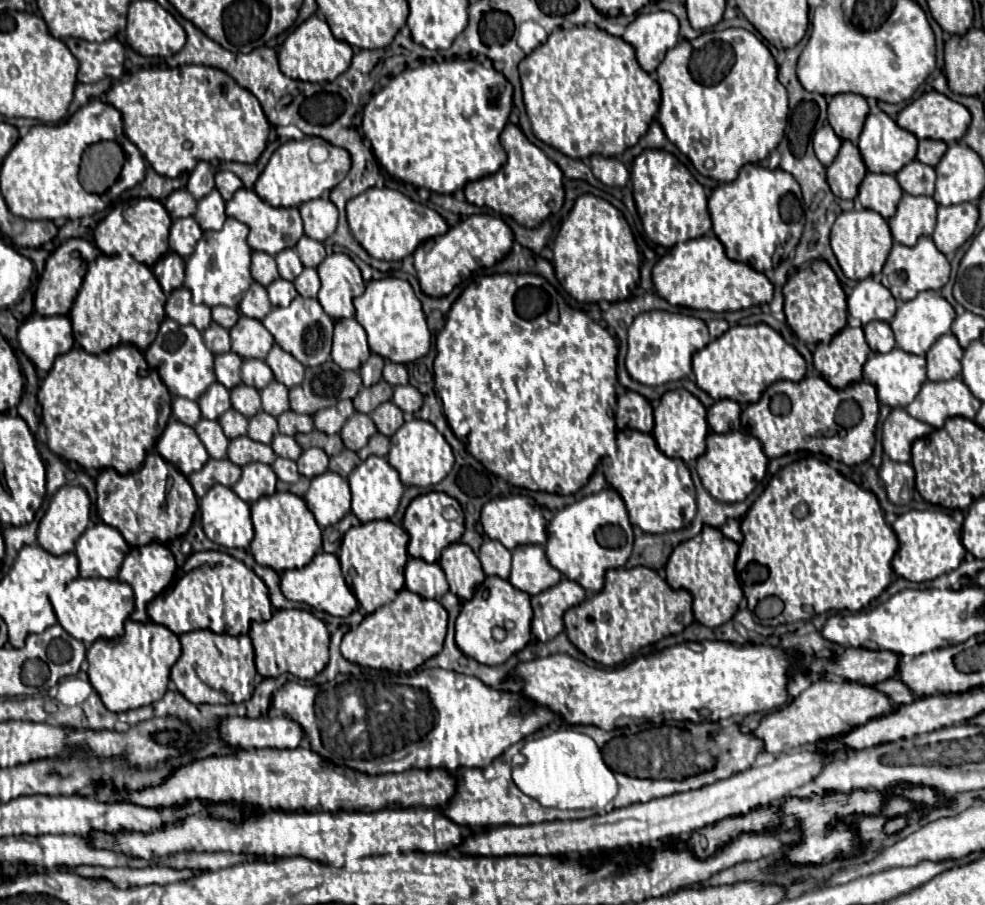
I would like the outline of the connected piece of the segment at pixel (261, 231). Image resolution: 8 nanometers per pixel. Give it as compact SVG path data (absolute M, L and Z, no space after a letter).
M239 189L231 201L227 201L227 215L249 227L249 245L253 251L277 255L283 249L293 249L303 237L303 223L299 211L285 207L271 207L253 189Z

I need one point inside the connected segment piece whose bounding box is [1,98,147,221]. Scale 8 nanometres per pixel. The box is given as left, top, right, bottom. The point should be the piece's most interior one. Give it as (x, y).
(39, 180)

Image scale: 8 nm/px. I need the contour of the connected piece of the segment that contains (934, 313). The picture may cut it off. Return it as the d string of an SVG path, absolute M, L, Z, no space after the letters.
M923 291L919 293L915 299L899 303L897 313L893 317L893 321L889 323L895 339L897 339L897 347L913 353L913 355L925 355L929 351L929 347L949 331L951 323L955 319L955 311L953 307L943 299L943 295L939 291Z

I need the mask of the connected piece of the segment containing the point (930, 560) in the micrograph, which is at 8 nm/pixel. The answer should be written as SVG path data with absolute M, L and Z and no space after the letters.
M907 511L897 517L893 531L899 539L897 557L893 557L893 569L907 581L929 581L959 567L965 557L961 543L961 525L953 521L945 511Z

